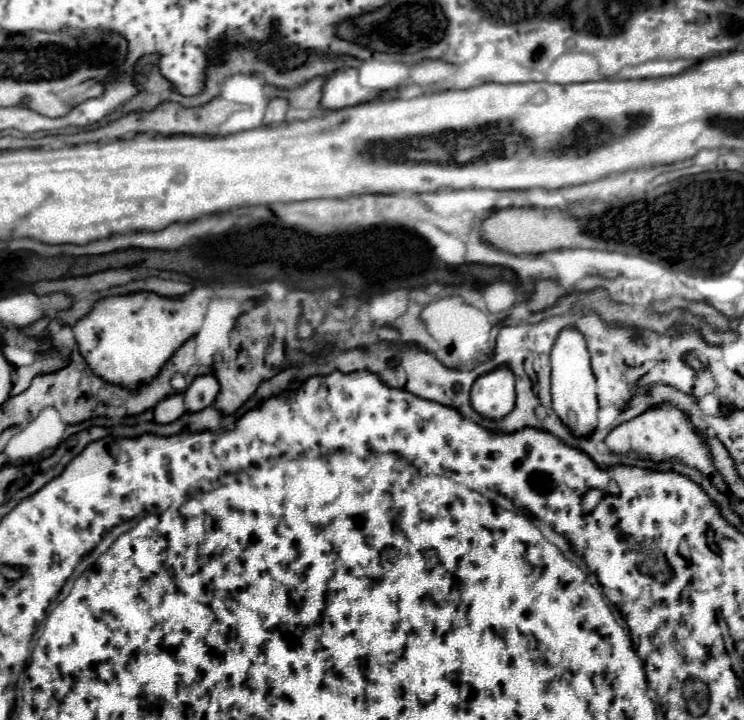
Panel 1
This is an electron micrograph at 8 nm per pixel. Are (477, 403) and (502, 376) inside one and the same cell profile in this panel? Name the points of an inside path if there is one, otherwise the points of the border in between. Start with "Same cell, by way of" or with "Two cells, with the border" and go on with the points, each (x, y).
Same cell, by way of (488, 386)

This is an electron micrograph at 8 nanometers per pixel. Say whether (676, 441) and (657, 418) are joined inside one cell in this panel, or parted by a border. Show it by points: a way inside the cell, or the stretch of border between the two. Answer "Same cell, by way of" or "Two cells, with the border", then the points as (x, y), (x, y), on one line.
Same cell, by way of (666, 431)

